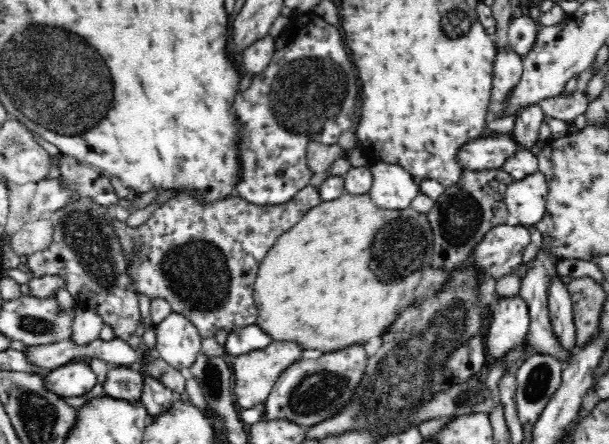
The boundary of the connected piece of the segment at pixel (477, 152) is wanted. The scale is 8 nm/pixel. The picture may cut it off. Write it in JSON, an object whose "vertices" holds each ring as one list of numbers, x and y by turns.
{"vertices":[[488,132,485,136,470,140,457,152,457,163,461,170,483,171,501,168,507,158,515,156,521,145,510,133]]}

